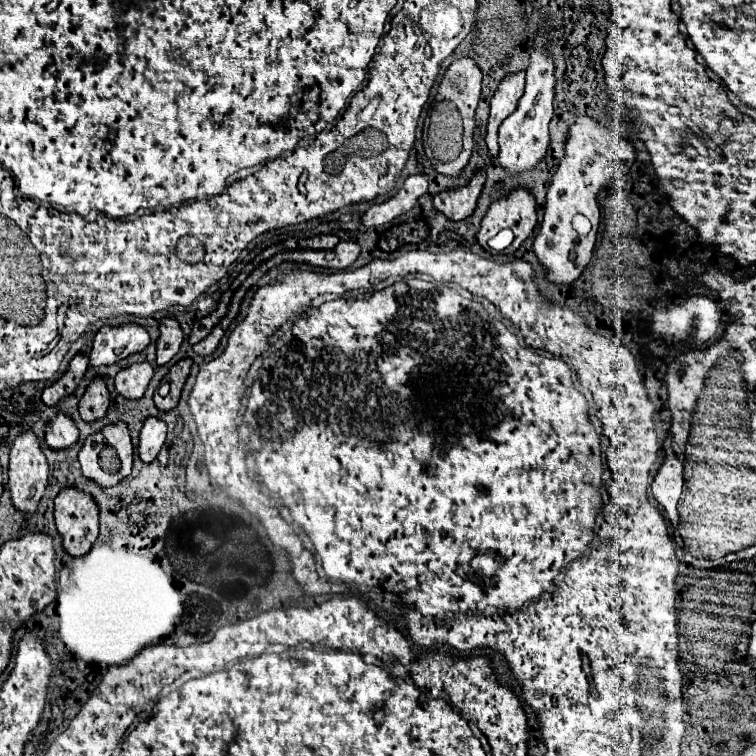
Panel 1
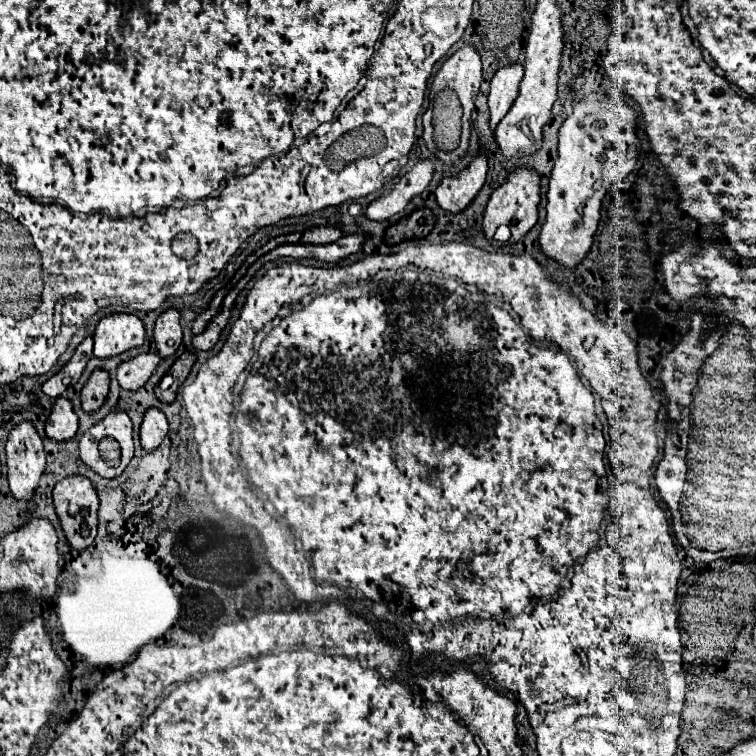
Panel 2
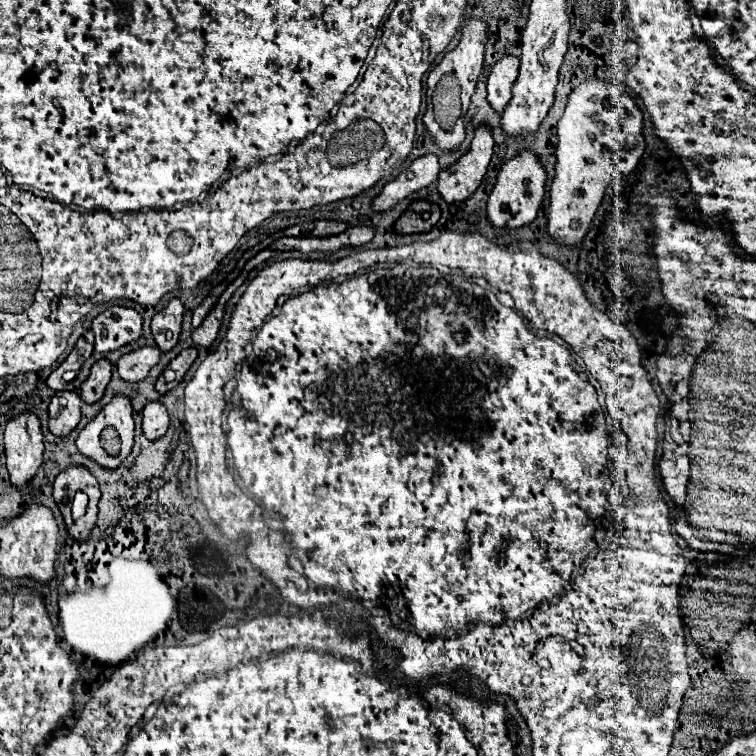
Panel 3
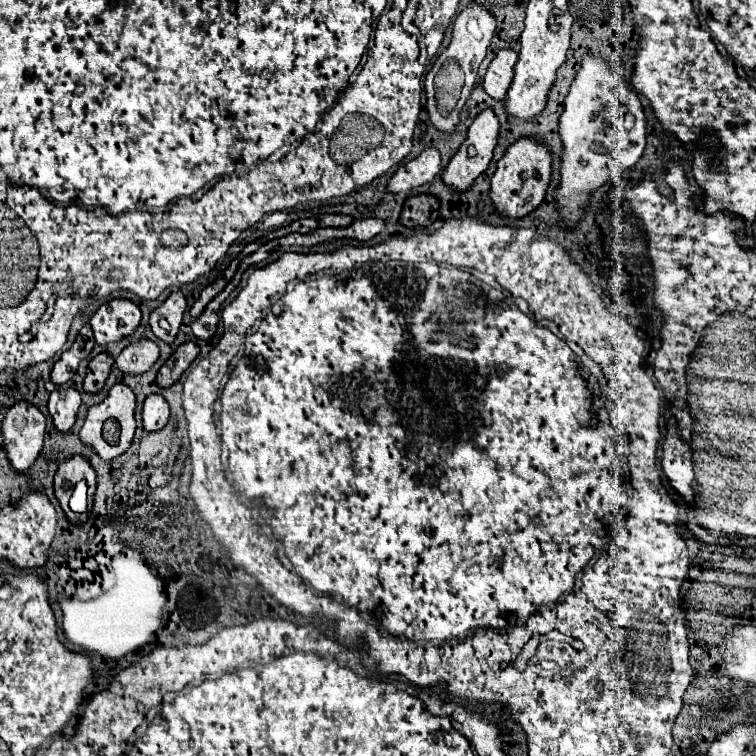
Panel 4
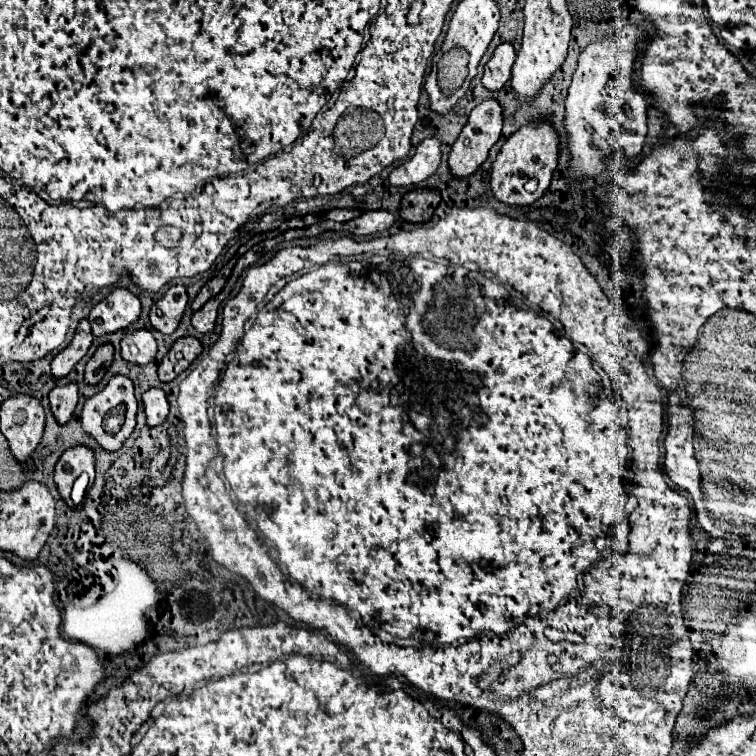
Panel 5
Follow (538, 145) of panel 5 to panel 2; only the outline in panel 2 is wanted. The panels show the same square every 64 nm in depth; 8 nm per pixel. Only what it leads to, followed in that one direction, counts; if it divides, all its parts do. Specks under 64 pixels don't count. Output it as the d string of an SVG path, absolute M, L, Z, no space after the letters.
M518 168L516 172L512 172L508 176L508 184L502 184L490 198L486 212L484 212L484 220L482 220L482 230L484 230L484 238L492 238L496 228L500 224L510 226L512 230L512 240L510 246L520 242L536 224L538 220L538 202L540 202L540 176L534 170L522 170Z

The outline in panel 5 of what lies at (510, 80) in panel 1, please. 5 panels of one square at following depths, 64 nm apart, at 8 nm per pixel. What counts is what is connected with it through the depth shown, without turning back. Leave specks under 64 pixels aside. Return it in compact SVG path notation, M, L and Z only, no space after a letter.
M500 44L494 52L494 56L488 60L488 64L484 66L484 76L482 76L482 84L486 90L490 92L498 92L506 86L506 82L510 80L510 70L512 64L516 60L516 52L512 44Z

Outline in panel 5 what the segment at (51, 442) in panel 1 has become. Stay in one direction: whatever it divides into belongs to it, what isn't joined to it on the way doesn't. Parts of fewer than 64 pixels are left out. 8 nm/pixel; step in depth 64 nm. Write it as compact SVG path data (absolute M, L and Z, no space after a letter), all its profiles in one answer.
M70 382L66 386L56 386L50 392L50 410L58 424L68 424L68 420L74 414L74 408L78 404L78 384Z

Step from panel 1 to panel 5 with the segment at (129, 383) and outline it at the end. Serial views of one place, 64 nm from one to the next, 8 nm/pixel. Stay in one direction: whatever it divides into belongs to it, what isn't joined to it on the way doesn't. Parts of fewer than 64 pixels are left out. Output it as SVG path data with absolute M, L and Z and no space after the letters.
M126 330L126 336L122 340L122 352L120 352L122 360L146 366L154 360L156 352L158 352L158 346L156 346L152 332L148 332L148 330L136 330L136 332Z

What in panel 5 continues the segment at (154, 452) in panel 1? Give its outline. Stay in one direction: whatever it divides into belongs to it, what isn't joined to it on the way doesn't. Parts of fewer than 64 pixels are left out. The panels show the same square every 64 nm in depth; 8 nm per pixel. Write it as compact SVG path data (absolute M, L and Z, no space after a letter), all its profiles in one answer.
M150 388L142 396L144 412L146 412L146 426L154 428L160 426L168 416L168 400L160 388Z

